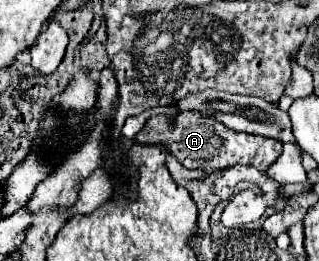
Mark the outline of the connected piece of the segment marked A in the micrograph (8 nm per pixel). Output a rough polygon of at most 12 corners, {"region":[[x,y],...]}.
{"region":[[199,113],[153,115],[135,137],[165,143],[189,169],[261,171],[281,141]]}

